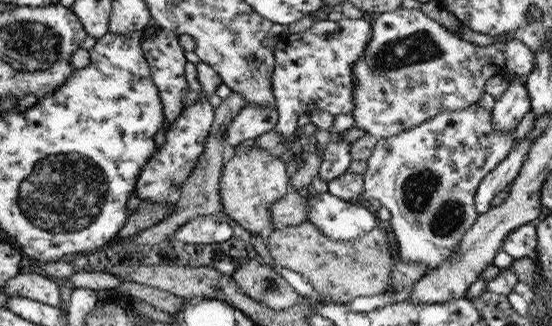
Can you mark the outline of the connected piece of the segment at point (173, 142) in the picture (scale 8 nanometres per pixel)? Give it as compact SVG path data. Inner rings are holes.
M203 62L196 65L197 83L202 88L201 95L198 94L197 101L190 107L183 109L182 114L170 124L166 130L166 141L158 147L154 157L148 161L148 171L140 175L140 191L136 195L142 200L166 200L171 202L176 199L183 182L191 175L197 167L200 154L209 136L209 131L214 123L215 107L209 101L209 96L215 94L223 80L218 72Z

